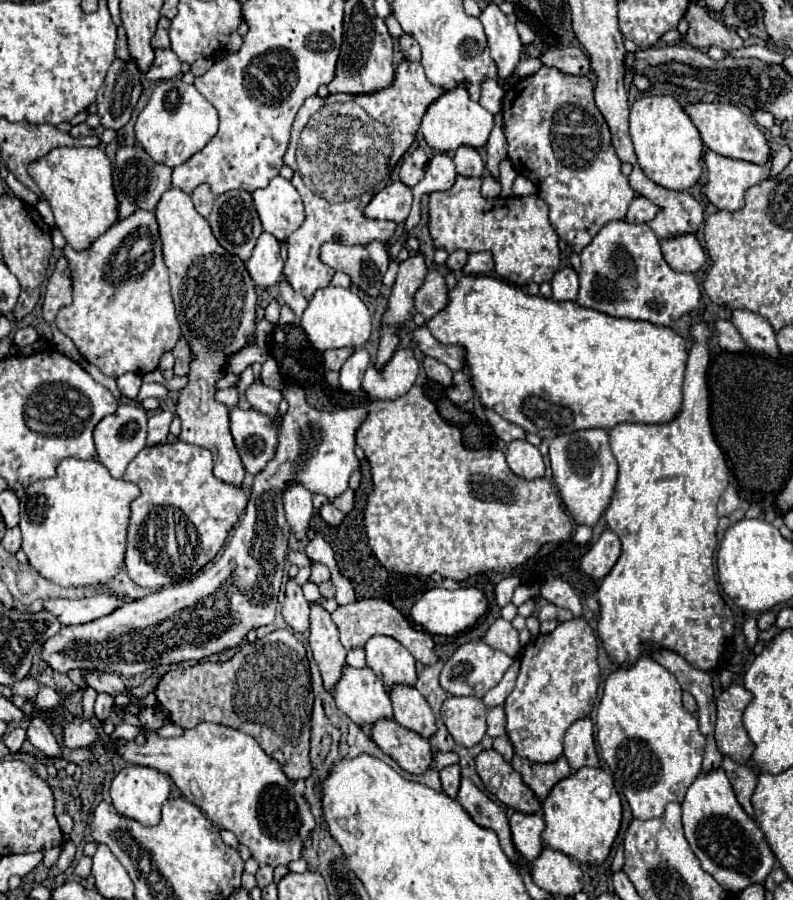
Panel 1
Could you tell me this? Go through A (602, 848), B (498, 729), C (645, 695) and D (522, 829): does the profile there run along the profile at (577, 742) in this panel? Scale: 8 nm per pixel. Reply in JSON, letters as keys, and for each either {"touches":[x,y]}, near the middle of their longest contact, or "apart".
{"A":{"touches":[586,766]},"B":"apart","C":{"touches":[596,743]},"D":"apart"}

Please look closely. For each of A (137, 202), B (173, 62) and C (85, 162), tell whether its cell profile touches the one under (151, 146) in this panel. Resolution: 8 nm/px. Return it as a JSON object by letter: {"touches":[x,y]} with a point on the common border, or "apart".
{"A":{"touches":[152,158]},"B":{"touches":[168,79]},"C":"apart"}

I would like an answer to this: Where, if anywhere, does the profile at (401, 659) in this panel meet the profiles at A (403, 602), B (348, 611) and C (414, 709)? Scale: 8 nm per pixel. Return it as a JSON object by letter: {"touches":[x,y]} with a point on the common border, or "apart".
{"A":"apart","B":{"touches":[396,640]},"C":{"touches":[401,682]}}

